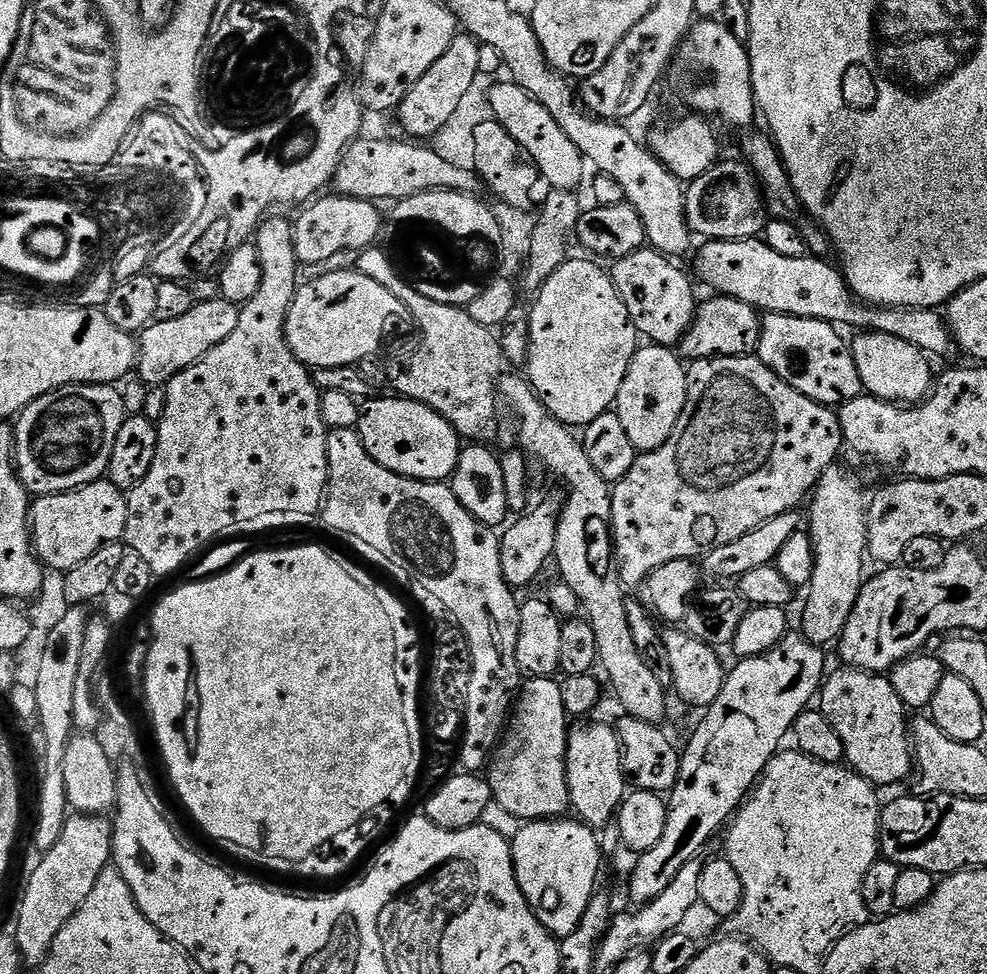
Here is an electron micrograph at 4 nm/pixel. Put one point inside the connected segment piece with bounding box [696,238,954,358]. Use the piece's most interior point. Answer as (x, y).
(807, 287)

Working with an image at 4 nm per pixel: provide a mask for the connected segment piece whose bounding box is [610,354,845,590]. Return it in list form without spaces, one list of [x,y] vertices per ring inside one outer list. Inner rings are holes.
[[[759,355],[750,356],[715,356],[705,360],[694,360],[687,365],[688,369],[688,393],[686,394],[686,406],[682,406],[682,414],[666,442],[658,446],[653,452],[639,453],[630,466],[630,474],[622,478],[612,488],[612,542],[614,545],[614,563],[620,574],[620,583],[625,589],[643,589],[648,575],[658,566],[662,566],[671,560],[692,560],[703,557],[704,553],[726,546],[726,542],[734,542],[734,538],[742,538],[750,530],[762,526],[762,522],[770,522],[770,518],[778,518],[778,514],[799,509],[800,503],[809,499],[810,493],[816,488],[820,476],[830,465],[836,461],[836,455],[840,448],[845,447],[840,417],[829,405],[819,404],[806,394],[798,394],[794,386],[790,386],[774,370],[770,370],[760,361]]]

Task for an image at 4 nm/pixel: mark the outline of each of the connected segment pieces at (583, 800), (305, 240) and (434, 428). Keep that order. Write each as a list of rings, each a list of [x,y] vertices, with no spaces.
[[[580,722],[568,734],[566,750],[566,778],[568,779],[568,802],[581,824],[593,830],[601,830],[613,823],[626,795],[624,763],[620,757],[620,740],[616,729],[609,724]]]
[[[321,195],[313,199],[300,217],[295,217],[294,254],[301,265],[324,264],[335,258],[339,252],[348,252],[351,248],[363,250],[377,243],[376,235],[382,232],[382,212],[370,200],[359,200],[353,196]]]
[[[377,395],[360,404],[358,431],[370,458],[386,466],[386,470],[411,480],[447,481],[458,466],[462,438],[454,426],[450,426],[442,414],[430,410],[430,406],[391,395]]]

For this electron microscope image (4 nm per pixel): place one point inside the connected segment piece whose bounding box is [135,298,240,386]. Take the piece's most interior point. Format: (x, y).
(164, 348)

